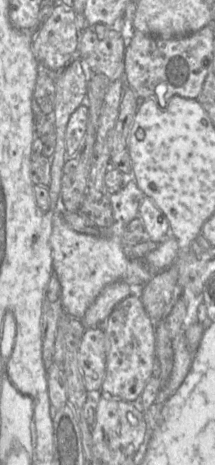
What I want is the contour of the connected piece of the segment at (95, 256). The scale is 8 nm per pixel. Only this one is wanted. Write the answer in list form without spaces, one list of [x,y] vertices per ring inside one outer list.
[[[136,181],[129,182],[116,193],[109,195],[113,223],[107,235],[95,236],[80,233],[70,228],[61,213],[53,214],[53,229],[49,244],[52,250],[53,270],[62,292],[62,305],[71,316],[82,318],[103,288],[116,280],[123,280],[136,290],[150,281],[153,275],[171,266],[180,254],[176,239],[169,234],[143,259],[129,259],[123,250],[122,233],[127,224],[138,217],[139,205],[145,194]]]

